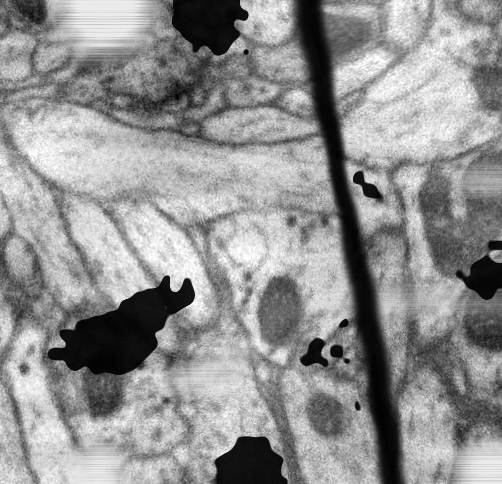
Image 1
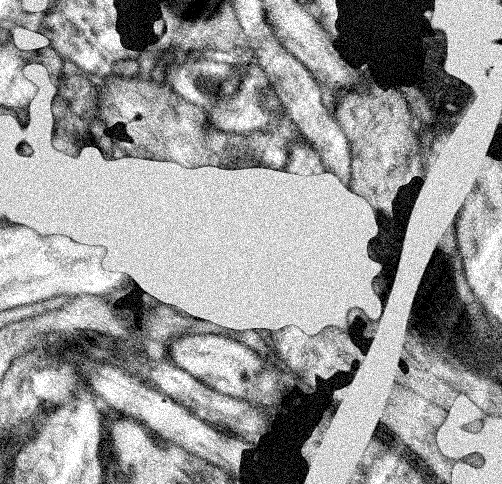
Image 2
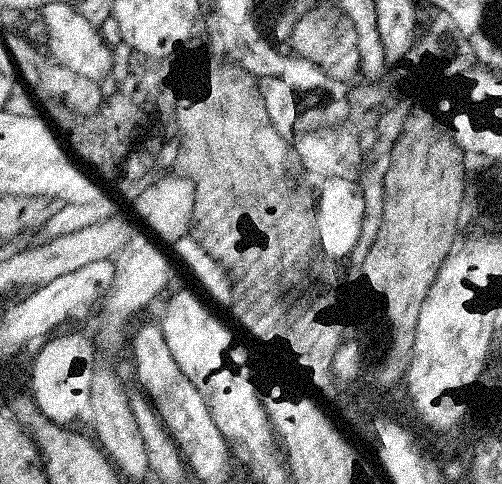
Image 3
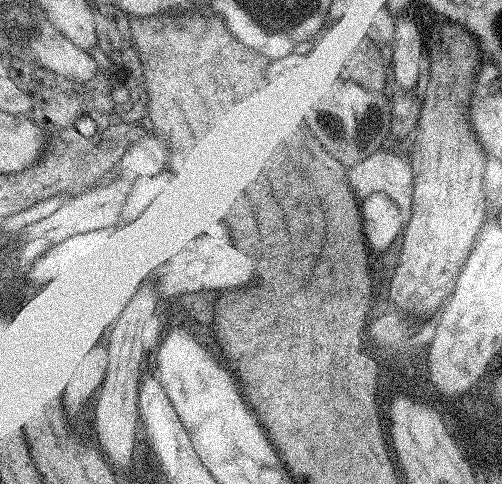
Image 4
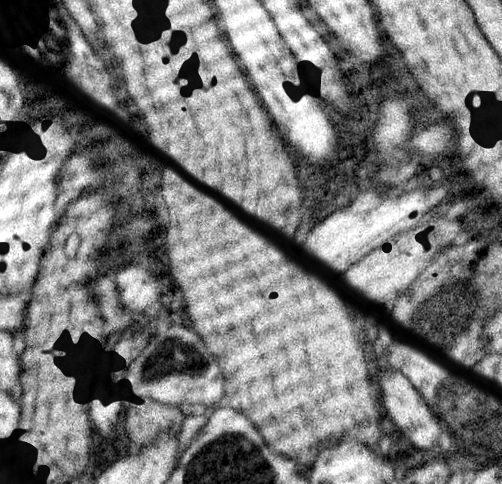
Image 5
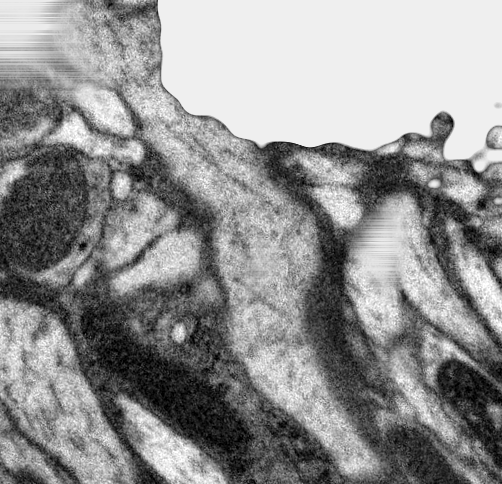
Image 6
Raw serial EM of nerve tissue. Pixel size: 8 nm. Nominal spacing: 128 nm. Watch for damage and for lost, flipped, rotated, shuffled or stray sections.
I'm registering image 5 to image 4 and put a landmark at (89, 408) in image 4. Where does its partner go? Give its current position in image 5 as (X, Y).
(432, 102)

